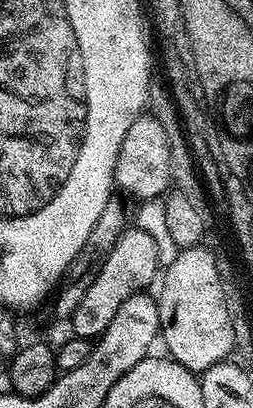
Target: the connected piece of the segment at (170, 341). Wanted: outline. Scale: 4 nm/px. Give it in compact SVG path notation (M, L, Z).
M205 245L181 249L175 261L164 268L159 287L160 283L161 295L156 296L161 322L159 339L169 350L168 358L194 373L226 362L233 352L233 333L214 252Z

